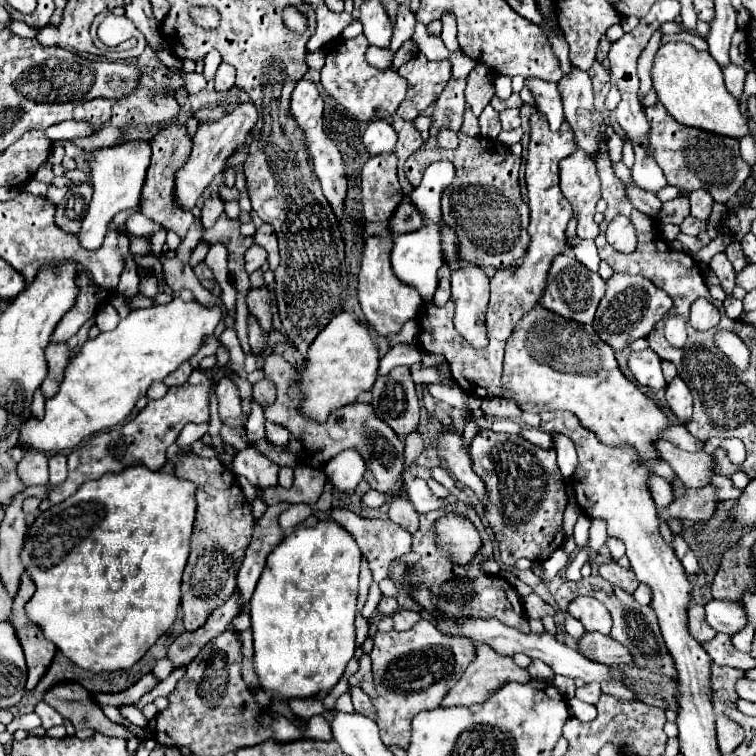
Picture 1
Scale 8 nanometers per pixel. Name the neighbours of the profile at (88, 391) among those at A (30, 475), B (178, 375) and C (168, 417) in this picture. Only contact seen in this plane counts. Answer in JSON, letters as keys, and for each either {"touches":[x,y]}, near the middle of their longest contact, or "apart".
{"A":{"touches":[34,450]},"B":{"touches":[173,370]},"C":{"touches":[109,429]}}

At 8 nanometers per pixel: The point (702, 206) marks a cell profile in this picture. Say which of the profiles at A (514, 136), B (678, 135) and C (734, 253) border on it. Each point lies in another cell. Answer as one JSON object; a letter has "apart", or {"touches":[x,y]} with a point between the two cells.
{"A":"apart","B":{"touches":[704,190]},"C":"apart"}

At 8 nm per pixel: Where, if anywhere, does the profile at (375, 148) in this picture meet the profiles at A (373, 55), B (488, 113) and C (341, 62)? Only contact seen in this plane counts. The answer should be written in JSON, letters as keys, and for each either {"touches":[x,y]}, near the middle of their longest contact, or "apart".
{"A":"apart","B":"apart","C":{"touches":[379,119]}}

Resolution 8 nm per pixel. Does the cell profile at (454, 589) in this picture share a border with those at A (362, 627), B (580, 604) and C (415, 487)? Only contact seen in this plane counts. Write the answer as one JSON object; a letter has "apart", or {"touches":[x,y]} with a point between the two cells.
{"A":"apart","B":"apart","C":{"touches":[433,510]}}

